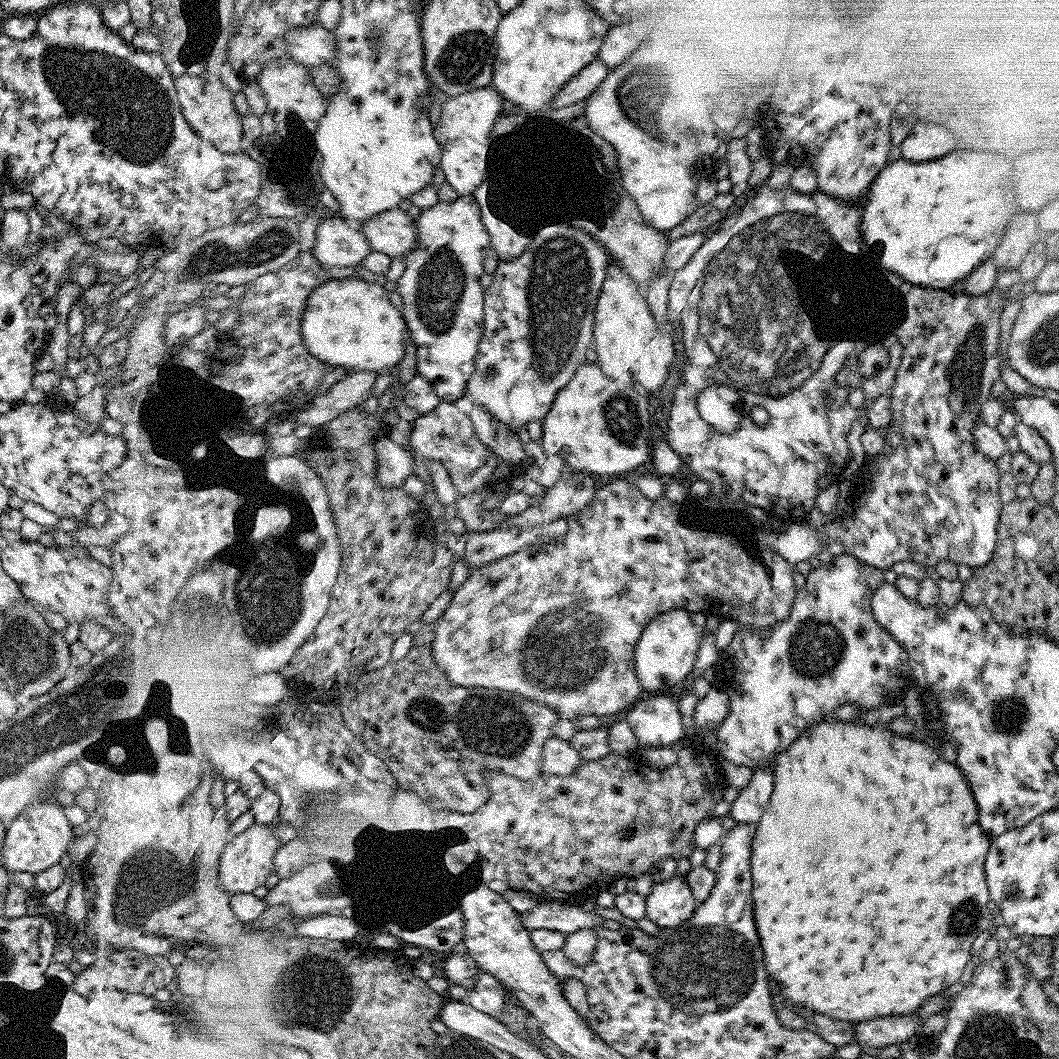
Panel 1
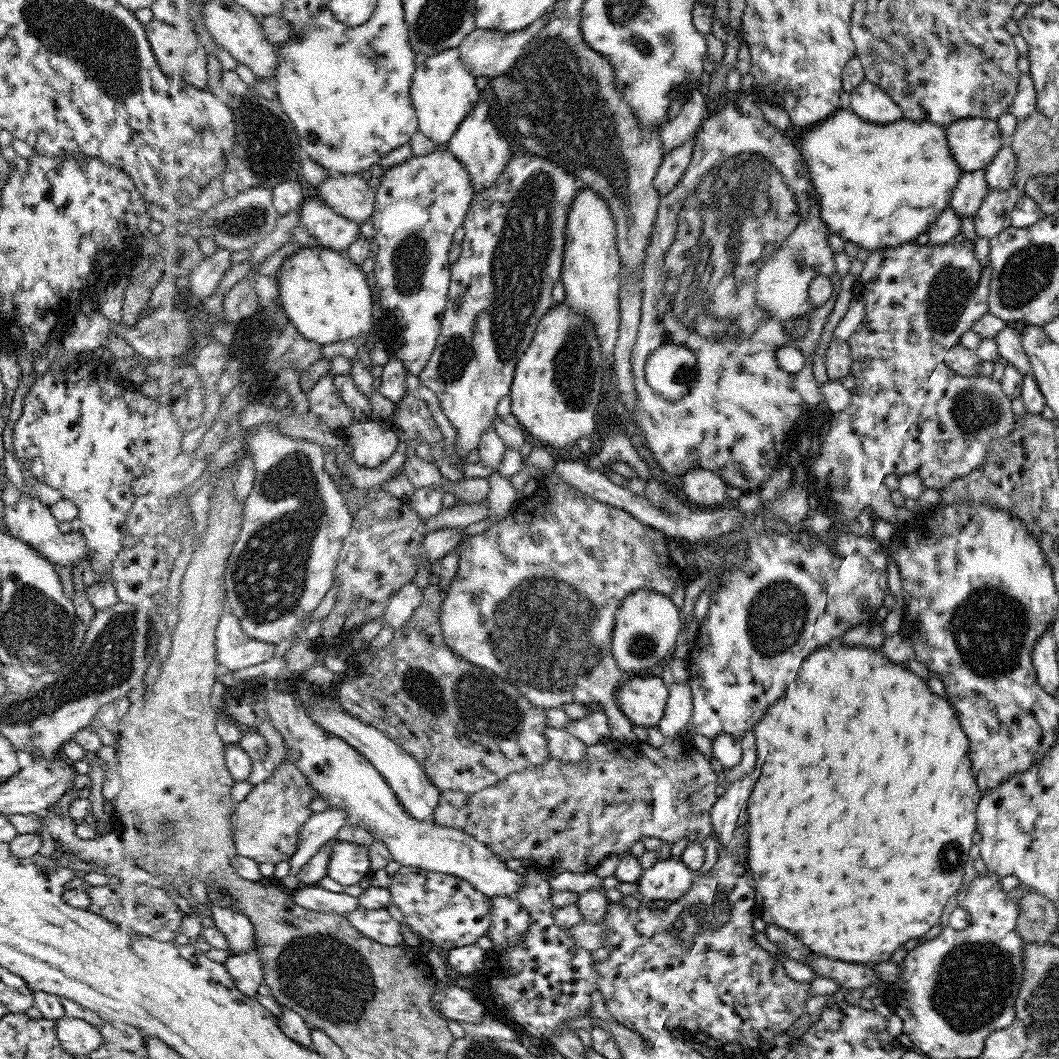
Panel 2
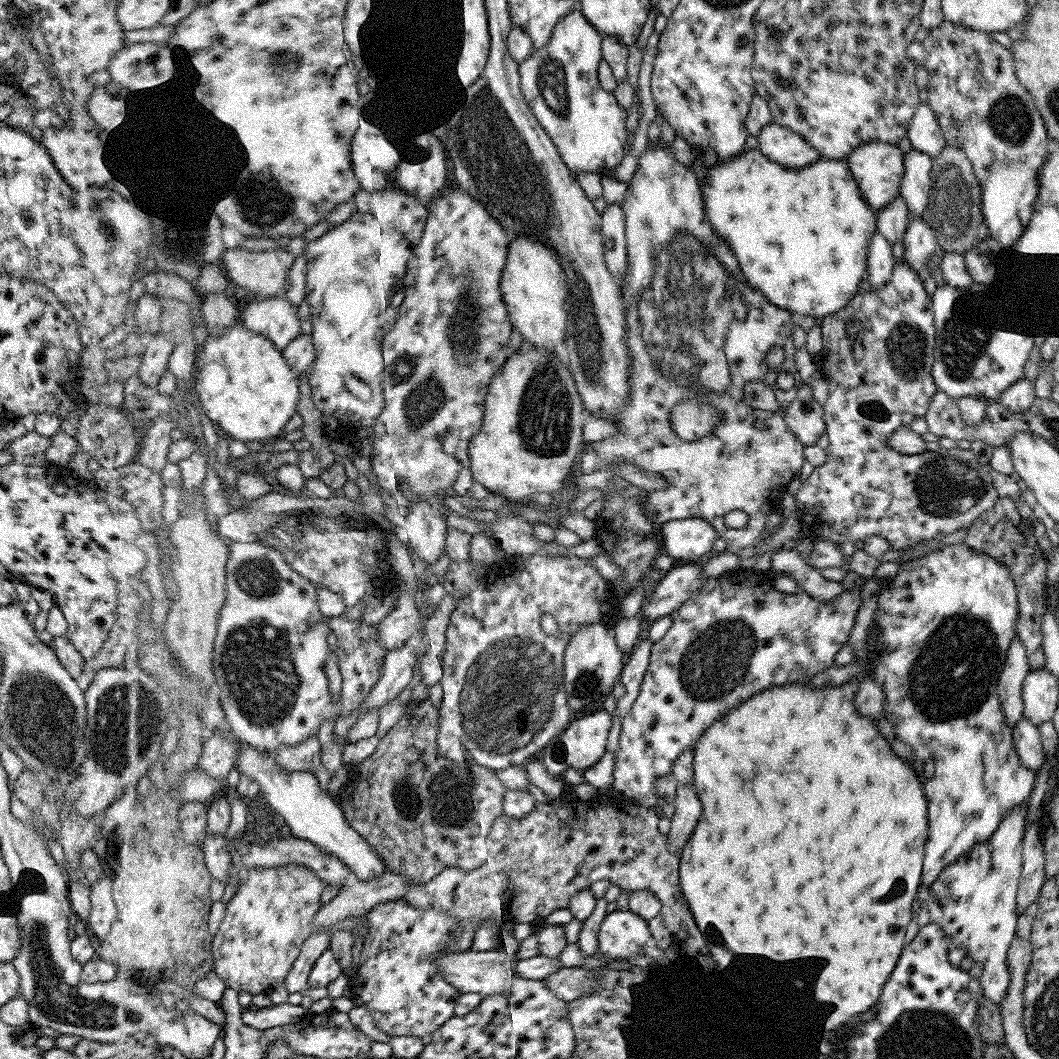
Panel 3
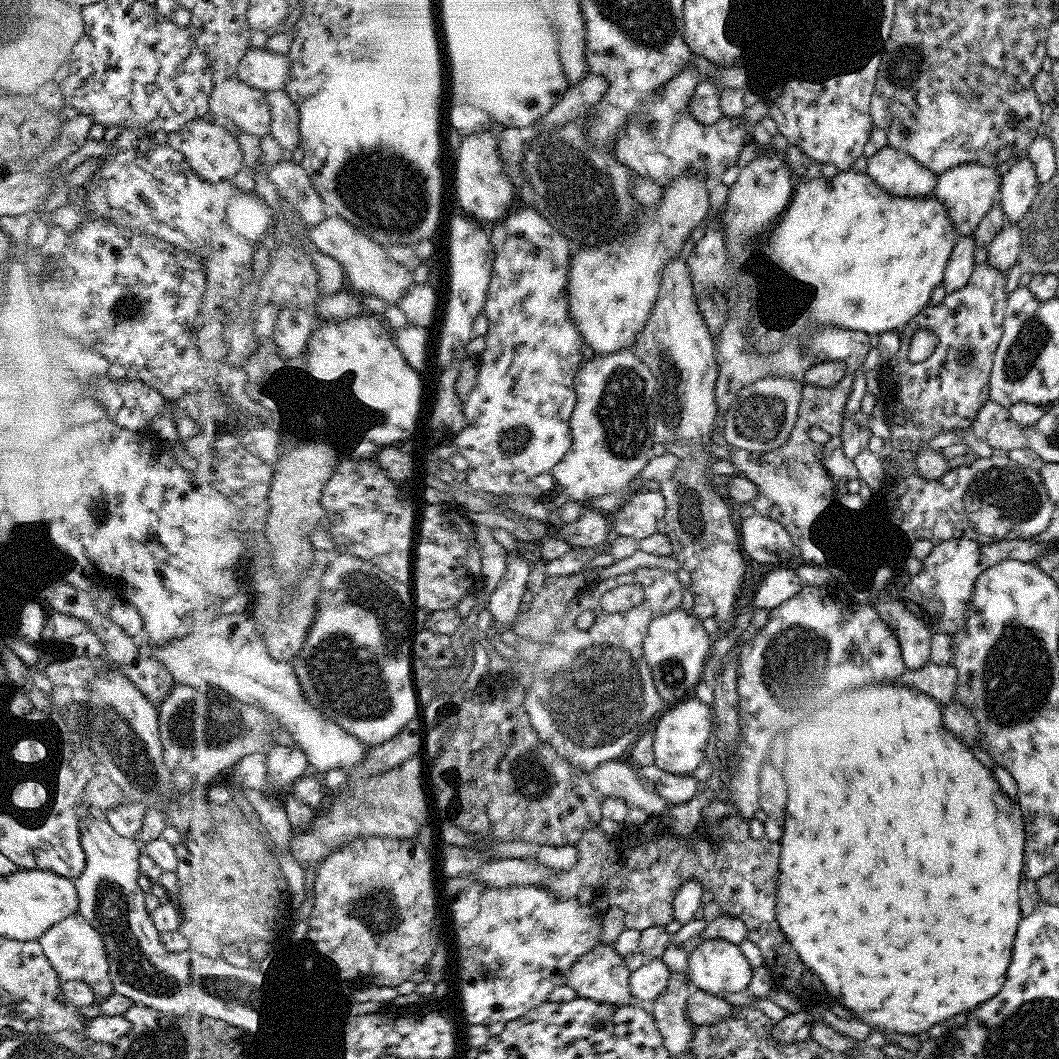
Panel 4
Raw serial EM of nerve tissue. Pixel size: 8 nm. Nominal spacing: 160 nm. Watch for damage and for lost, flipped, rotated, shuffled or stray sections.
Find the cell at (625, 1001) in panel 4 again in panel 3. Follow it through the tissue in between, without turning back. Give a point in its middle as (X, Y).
(493, 973)

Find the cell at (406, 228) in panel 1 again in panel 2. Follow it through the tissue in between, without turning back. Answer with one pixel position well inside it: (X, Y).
(352, 198)

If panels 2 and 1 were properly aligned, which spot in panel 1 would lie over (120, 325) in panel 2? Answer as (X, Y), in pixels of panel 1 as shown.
(96, 360)

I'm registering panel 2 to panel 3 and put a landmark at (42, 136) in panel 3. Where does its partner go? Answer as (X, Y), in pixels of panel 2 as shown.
(141, 26)

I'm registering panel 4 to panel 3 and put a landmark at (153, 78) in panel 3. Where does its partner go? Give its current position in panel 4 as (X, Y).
(286, 79)

